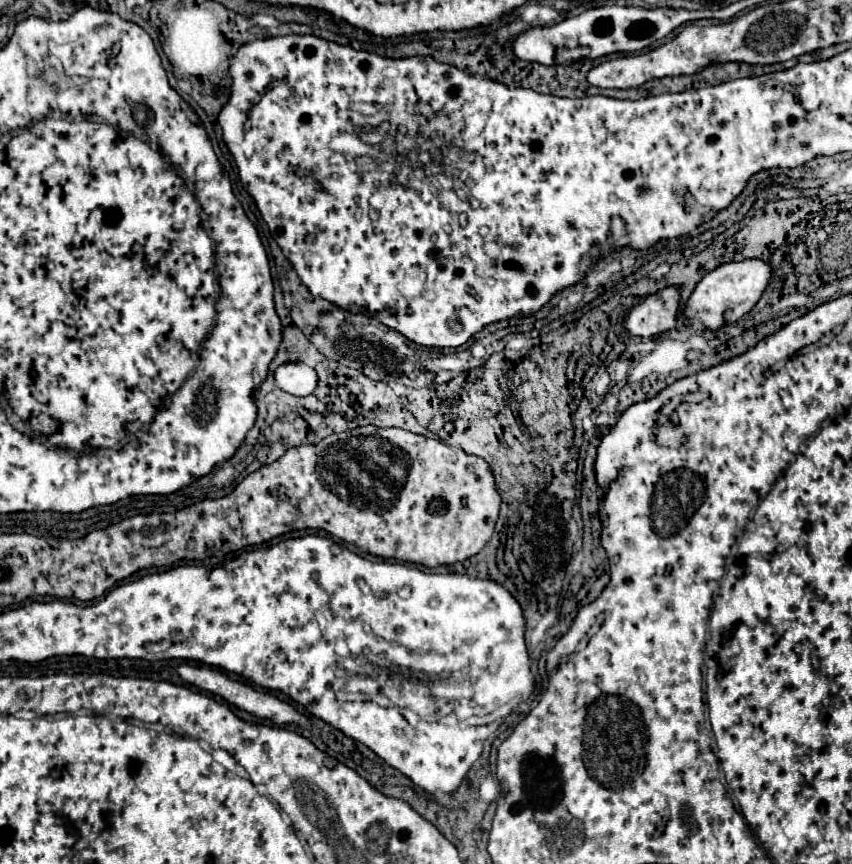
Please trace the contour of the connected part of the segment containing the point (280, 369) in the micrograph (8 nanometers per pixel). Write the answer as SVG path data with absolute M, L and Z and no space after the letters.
M287 362L277 366L275 384L295 396L309 396L317 386L317 374L303 362Z

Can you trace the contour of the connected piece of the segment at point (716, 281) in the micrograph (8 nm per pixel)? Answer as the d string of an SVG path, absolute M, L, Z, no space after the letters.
M749 258L749 260L739 260L739 262L727 262L721 264L717 270L709 272L695 288L695 292L689 298L685 318L689 322L699 320L705 328L717 330L723 324L733 324L737 322L743 314L747 314L761 294L765 292L769 280L771 280L773 268L769 262L759 260L759 258Z

